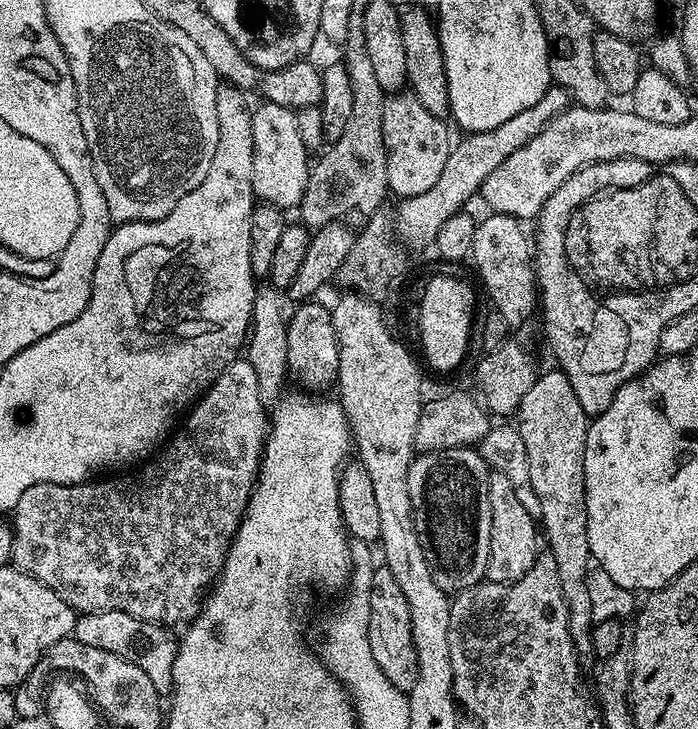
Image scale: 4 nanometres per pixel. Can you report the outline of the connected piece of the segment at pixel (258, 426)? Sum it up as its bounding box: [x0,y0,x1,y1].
[10,358,270,626]

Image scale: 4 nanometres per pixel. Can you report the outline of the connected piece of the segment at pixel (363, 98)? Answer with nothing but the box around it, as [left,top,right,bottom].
[298,23,389,230]

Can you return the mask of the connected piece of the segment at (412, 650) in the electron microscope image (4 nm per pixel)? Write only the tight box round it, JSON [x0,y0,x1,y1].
[368,567,416,690]

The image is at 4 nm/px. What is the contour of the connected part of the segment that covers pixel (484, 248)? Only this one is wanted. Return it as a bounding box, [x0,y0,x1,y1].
[470,212,538,326]

